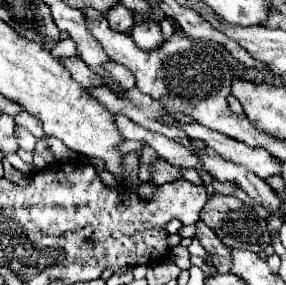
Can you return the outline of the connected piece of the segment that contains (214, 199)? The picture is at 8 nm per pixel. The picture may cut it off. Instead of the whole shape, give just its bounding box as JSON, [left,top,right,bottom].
[201,194,269,252]

